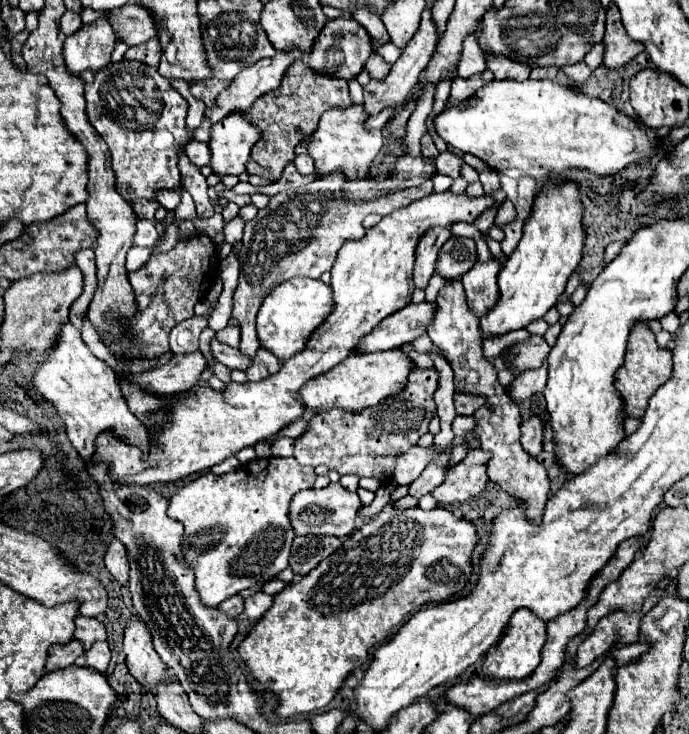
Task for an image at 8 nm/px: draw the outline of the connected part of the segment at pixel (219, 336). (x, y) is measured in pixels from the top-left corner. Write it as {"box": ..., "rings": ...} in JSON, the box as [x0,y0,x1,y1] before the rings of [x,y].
{"box":[216,324,240,348],"rings":[[[228,324],[224,330],[216,332],[216,340],[220,340],[222,344],[228,344],[232,348],[238,348],[238,344],[240,344],[240,328],[238,328],[238,324]]]}

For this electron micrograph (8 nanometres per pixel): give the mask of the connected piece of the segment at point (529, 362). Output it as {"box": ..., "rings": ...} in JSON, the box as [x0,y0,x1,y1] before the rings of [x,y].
{"box":[512,336,550,370],"rings":[[[530,336],[526,342],[516,344],[512,350],[516,352],[514,364],[522,370],[528,370],[528,368],[538,368],[542,364],[542,360],[550,352],[550,346],[542,336]]]}

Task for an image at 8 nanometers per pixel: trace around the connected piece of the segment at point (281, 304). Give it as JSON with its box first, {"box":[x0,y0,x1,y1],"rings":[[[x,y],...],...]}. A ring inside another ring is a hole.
{"box":[256,276,334,360],"rings":[[[306,276],[284,280],[266,296],[256,316],[256,330],[258,330],[260,346],[270,350],[274,356],[278,356],[278,360],[286,360],[294,356],[306,344],[316,324],[322,324],[322,320],[330,314],[332,306],[334,302],[332,302],[330,286],[326,286],[322,280],[312,280]]]}

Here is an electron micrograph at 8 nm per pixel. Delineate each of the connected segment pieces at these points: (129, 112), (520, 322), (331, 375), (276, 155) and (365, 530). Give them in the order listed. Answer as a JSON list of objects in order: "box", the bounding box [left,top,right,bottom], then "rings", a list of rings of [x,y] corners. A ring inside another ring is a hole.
[{"box":[80,62,194,202],"rings":[[[110,62],[102,72],[84,72],[80,78],[84,80],[88,120],[112,154],[118,194],[134,202],[136,198],[152,198],[162,188],[180,188],[178,158],[194,134],[186,126],[188,102],[170,82],[152,66],[132,68],[128,64],[120,72],[120,62]],[[136,82],[142,82],[142,86],[136,86]]]},{"box":[480,178,586,338],"rings":[[[550,178],[546,180],[546,184],[542,184],[534,198],[532,212],[524,222],[522,238],[500,270],[500,300],[488,312],[488,316],[480,320],[480,328],[486,338],[520,330],[526,324],[544,318],[544,314],[556,304],[558,296],[564,292],[570,274],[582,260],[582,248],[586,240],[582,216],[584,204],[580,186],[574,180],[560,182]]]},{"box":[302,348,414,412],"rings":[[[392,348],[382,352],[354,352],[346,360],[342,360],[338,366],[334,366],[330,372],[316,376],[308,384],[302,386],[302,404],[306,408],[314,408],[318,412],[330,410],[330,408],[344,408],[350,412],[358,412],[368,406],[376,406],[380,400],[398,394],[406,388],[408,376],[414,368],[414,362],[410,360],[408,352],[404,348]]]},{"box":[248,62,352,180],"rings":[[[298,62],[286,70],[286,76],[282,84],[260,96],[252,108],[250,108],[250,122],[256,124],[262,130],[262,138],[252,148],[250,160],[248,160],[248,172],[258,174],[266,180],[278,180],[282,176],[282,170],[286,164],[294,160],[294,148],[308,136],[308,132],[314,132],[318,126],[320,116],[330,108],[346,108],[352,100],[348,96],[348,82],[342,78],[330,78],[330,76],[318,76],[306,62]]]},{"box":[238,504,478,718],"rings":[[[386,504],[380,514],[354,530],[342,546],[310,574],[274,594],[272,606],[240,642],[238,654],[250,674],[276,696],[276,714],[280,718],[290,718],[294,714],[310,714],[324,708],[334,698],[344,678],[368,660],[370,648],[384,642],[412,612],[462,592],[472,574],[470,554],[476,542],[478,534],[474,526],[468,520],[454,516],[450,510],[434,508],[426,512],[410,508],[400,512]]]}]

